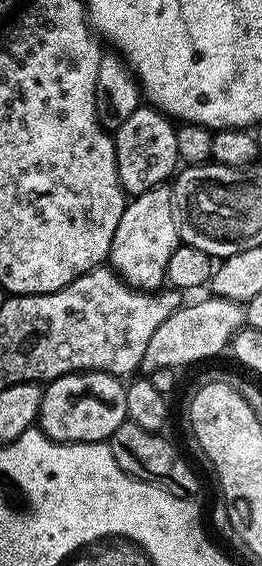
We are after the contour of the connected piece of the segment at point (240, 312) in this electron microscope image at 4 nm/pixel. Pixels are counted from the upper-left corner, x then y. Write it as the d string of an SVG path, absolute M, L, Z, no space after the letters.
M209 295L206 298L191 305L184 304L159 325L147 343L141 360L142 372L150 373L163 367L183 369L185 365L209 359L228 348L234 334L244 326L244 306L222 297Z

